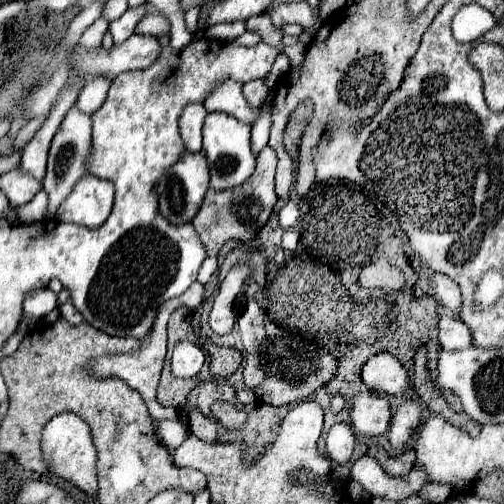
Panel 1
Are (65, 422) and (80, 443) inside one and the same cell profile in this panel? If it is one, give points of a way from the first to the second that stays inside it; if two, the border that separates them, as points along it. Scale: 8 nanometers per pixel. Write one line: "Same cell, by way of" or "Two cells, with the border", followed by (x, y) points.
Same cell, by way of (71, 433)

